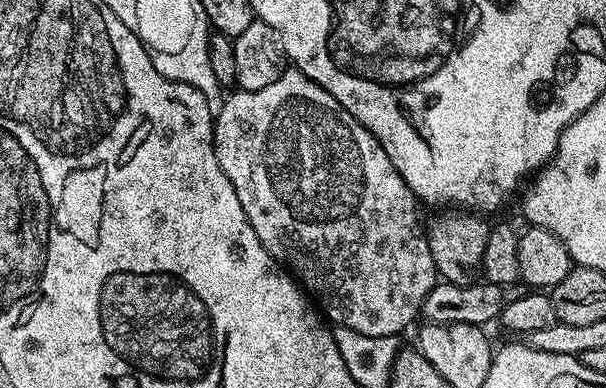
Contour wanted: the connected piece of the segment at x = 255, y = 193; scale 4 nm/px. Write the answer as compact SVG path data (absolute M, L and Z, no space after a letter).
M286 68L279 80L267 84L267 88L259 88L259 92L237 90L230 98L228 95L222 101L220 110L216 111L213 147L219 160L219 168L227 172L227 180L231 180L231 188L235 188L235 196L239 196L243 212L247 212L247 220L251 228L255 228L255 236L259 236L263 248L267 248L274 260L292 271L296 281L304 287L310 299L319 307L320 313L330 323L346 326L363 336L397 336L400 335L400 330L405 330L412 324L413 317L418 317L426 296L439 281L435 260L431 260L428 237L423 233L422 227L421 230L417 227L418 199L413 197L372 132L359 124L359 120L355 120L355 116L351 116L351 112L347 112L347 108L343 108L343 104L335 100L335 96L331 96L331 92L319 88L319 84L303 76L303 72L296 68Z

